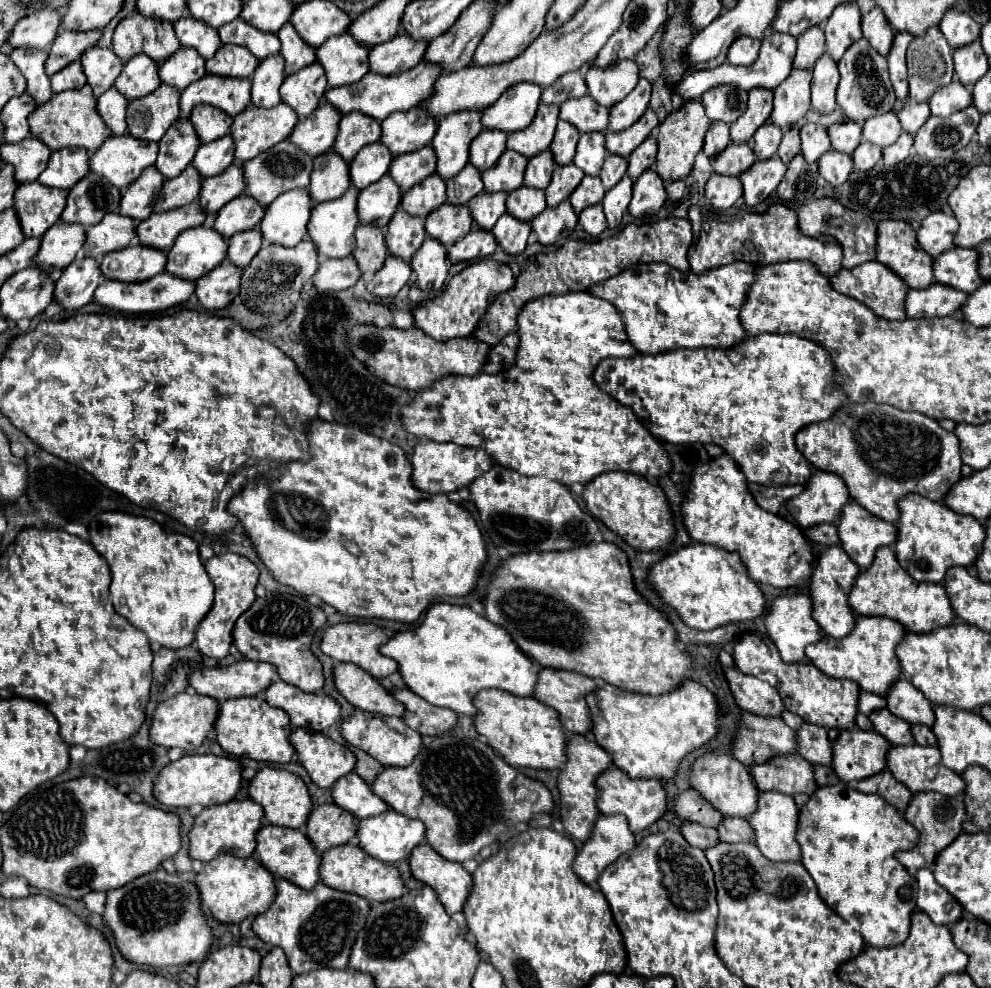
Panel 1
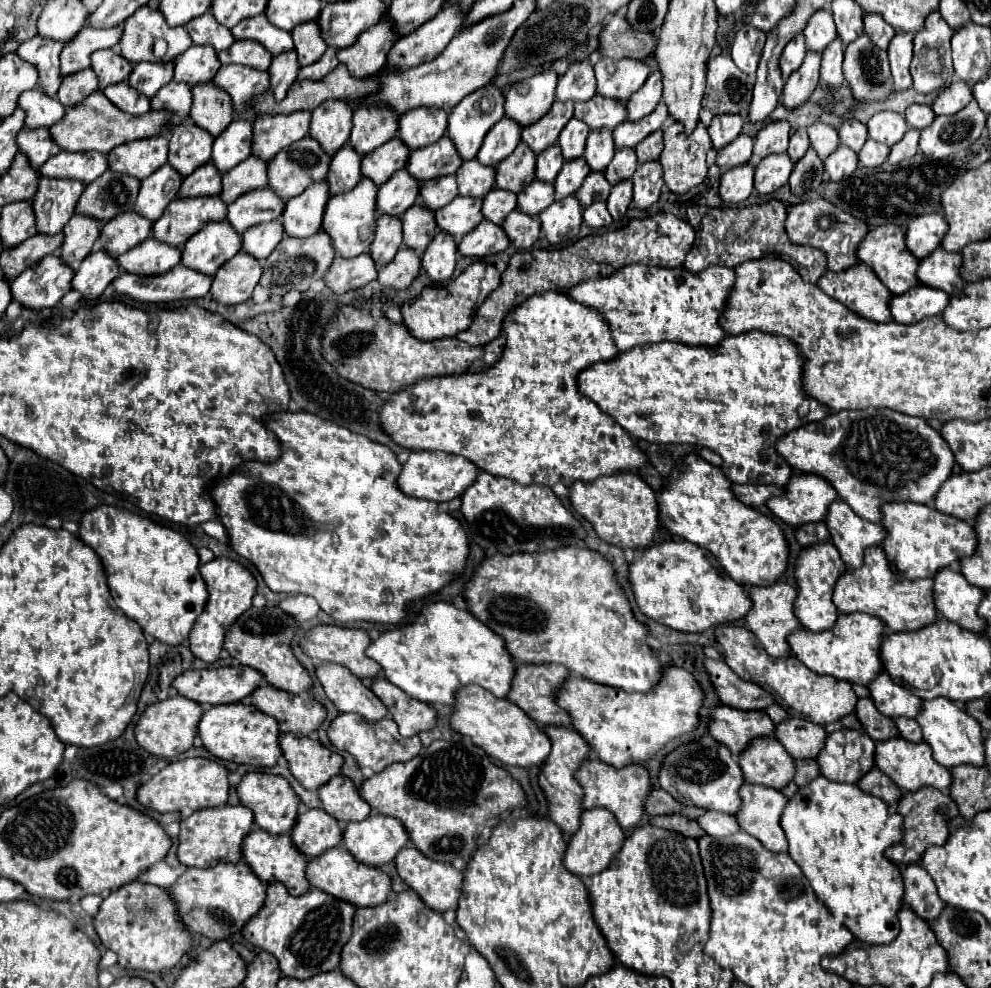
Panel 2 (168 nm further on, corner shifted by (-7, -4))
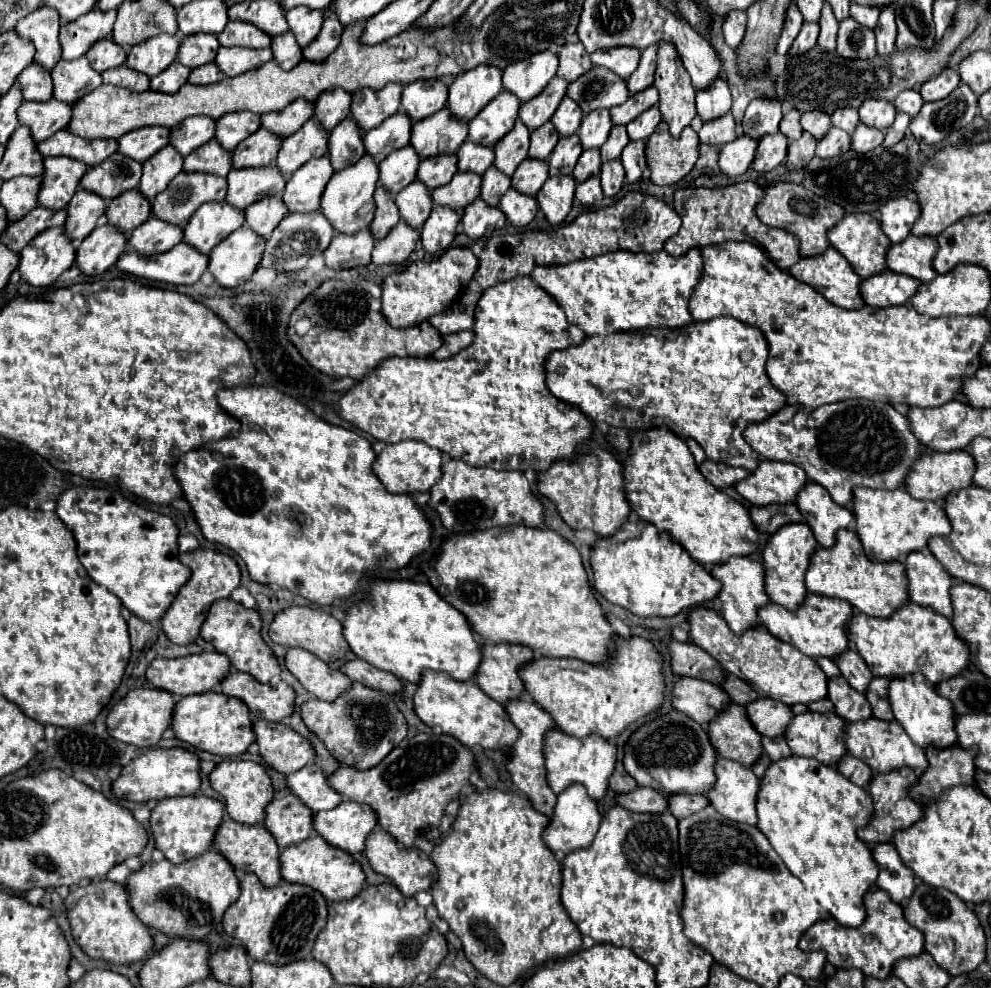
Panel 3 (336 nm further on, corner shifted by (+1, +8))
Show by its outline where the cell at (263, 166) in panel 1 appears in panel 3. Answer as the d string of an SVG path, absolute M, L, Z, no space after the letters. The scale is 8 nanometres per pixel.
M310 118L298 132L284 138L276 158L276 166L288 178L308 160L322 158L326 154L328 154L328 132L316 118Z

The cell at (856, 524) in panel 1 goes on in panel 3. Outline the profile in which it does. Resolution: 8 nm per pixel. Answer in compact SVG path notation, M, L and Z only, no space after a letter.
M806 482L806 486L796 494L796 506L814 532L818 544L824 548L830 548L836 540L836 532L848 528L854 520L848 508L834 504L830 494L814 482Z

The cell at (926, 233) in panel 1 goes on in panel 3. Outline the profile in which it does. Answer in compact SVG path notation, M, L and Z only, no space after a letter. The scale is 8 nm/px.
M894 198L878 208L880 228L890 242L902 242L910 234L910 228L918 216L920 206L908 198Z

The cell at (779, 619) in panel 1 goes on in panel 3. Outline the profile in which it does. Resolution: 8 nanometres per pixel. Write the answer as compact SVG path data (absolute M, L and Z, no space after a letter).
M732 556L730 560L726 560L726 564L714 564L710 568L710 574L716 580L720 580L720 584L722 584L716 598L720 600L722 616L724 616L726 624L730 626L730 630L744 632L744 630L756 626L758 624L758 608L770 602L770 598L766 598L766 590L764 590L762 564L756 560L750 560L750 558Z

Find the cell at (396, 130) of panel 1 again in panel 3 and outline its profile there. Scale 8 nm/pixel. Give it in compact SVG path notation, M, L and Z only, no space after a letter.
M438 78L434 80L418 80L416 84L404 86L402 92L402 110L418 122L446 106L448 100L448 86L440 82Z

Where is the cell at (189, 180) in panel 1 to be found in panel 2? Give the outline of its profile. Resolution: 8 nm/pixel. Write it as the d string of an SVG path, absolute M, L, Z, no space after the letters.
M204 164L196 168L190 176L182 180L176 198L196 198L196 196L218 196L222 188L222 176L214 164Z

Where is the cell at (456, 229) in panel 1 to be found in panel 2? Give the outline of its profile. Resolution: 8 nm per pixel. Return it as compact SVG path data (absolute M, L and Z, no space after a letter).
M456 196L446 208L440 208L436 212L436 224L442 232L460 240L484 220L480 208L482 208L482 200Z

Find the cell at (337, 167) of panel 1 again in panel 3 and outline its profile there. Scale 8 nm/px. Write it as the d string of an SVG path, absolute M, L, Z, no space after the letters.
M348 116L330 132L330 162L338 172L358 162L364 154L366 150L362 142L362 130L358 128L356 120Z

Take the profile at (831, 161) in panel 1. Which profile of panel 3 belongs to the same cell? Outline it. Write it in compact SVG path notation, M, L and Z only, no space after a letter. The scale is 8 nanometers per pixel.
M834 126L828 130L828 134L816 146L816 154L820 158L840 156L840 154L844 154L848 150L850 150L850 136L844 130L834 128Z

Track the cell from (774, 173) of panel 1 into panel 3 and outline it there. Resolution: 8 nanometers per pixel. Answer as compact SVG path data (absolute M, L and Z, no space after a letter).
M780 132L770 134L770 136L762 136L758 150L756 150L756 158L754 158L754 170L756 172L770 172L774 170L778 164L782 164L786 160L786 148L788 148L788 138L782 136Z

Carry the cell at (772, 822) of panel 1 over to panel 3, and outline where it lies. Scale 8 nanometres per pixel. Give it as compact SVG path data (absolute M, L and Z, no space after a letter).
M722 756L716 758L714 774L716 782L706 792L710 806L714 806L722 816L730 820L754 826L754 796L758 794L758 776L754 776L748 766Z

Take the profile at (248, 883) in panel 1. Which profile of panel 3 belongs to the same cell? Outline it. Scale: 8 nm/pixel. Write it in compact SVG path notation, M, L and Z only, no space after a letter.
M206 850L202 856L178 866L168 860L148 862L132 872L124 886L132 912L142 920L142 924L170 938L188 940L204 940L212 930L218 930L222 914L240 892L234 868L230 868L230 862L216 850Z

